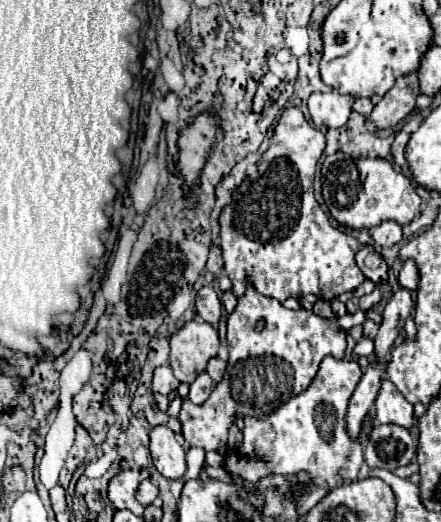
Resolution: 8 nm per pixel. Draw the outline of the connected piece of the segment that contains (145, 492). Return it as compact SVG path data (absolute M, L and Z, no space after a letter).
M149 479L141 481L141 485L139 485L139 489L137 489L137 501L139 501L141 505L151 505L157 495L159 495L159 489L157 489Z

